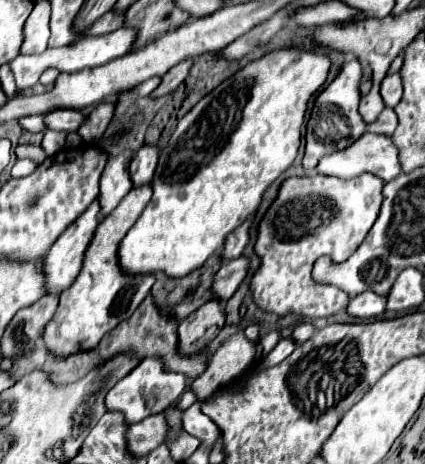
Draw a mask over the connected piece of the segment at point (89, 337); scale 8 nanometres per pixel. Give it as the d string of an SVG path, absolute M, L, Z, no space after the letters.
M151 186L133 188L121 200L121 204L99 222L95 236L91 238L87 246L87 254L83 258L79 276L61 294L57 312L45 328L43 342L47 350L51 350L51 354L75 354L75 350L91 350L91 346L97 346L101 338L107 332L111 332L123 318L127 320L149 294L155 282L155 276L153 274L127 276L119 270L115 256L117 256L117 244L129 232L129 228L137 222L137 218L141 216L141 210L151 200L151 194L153 194Z

